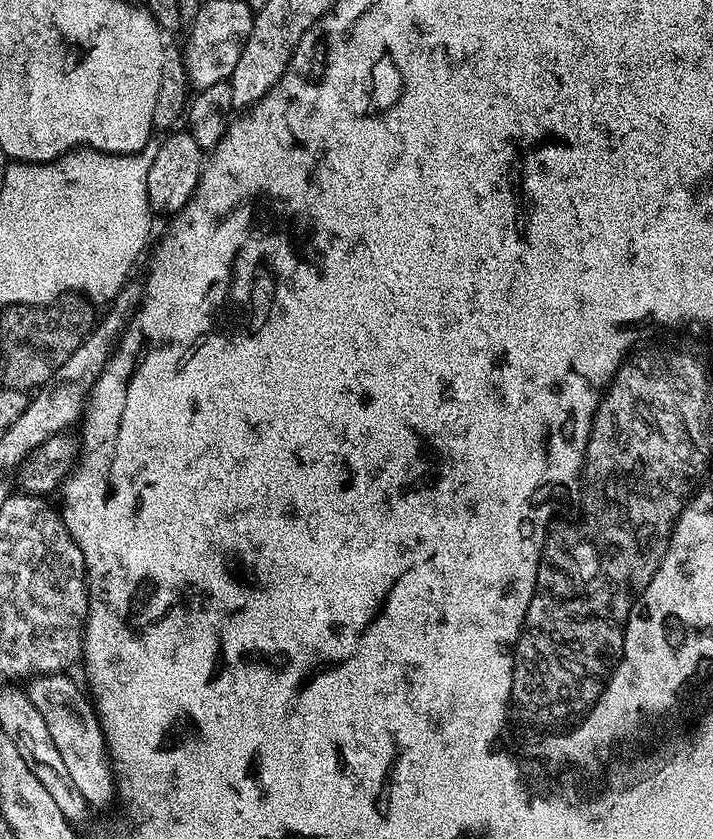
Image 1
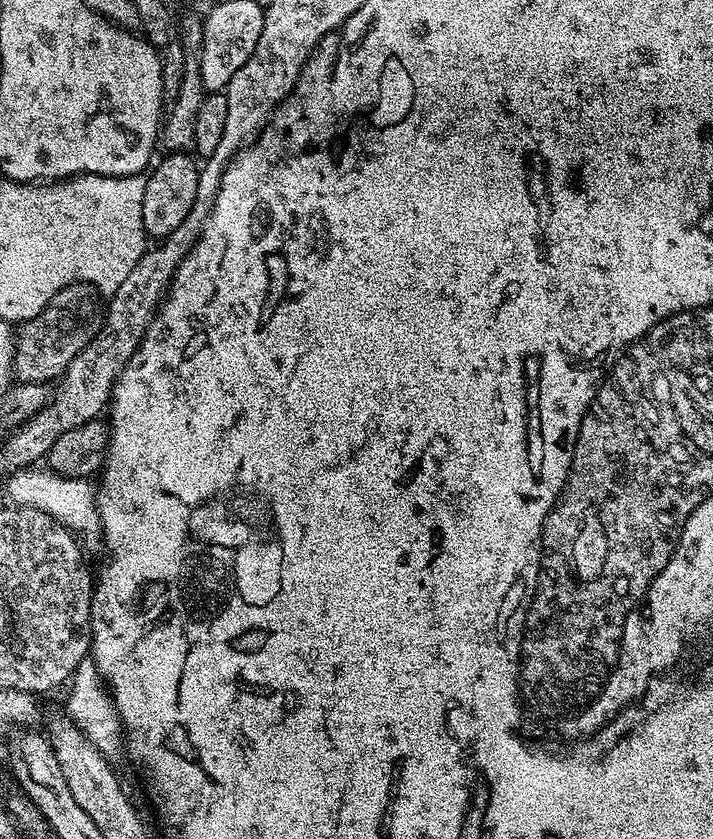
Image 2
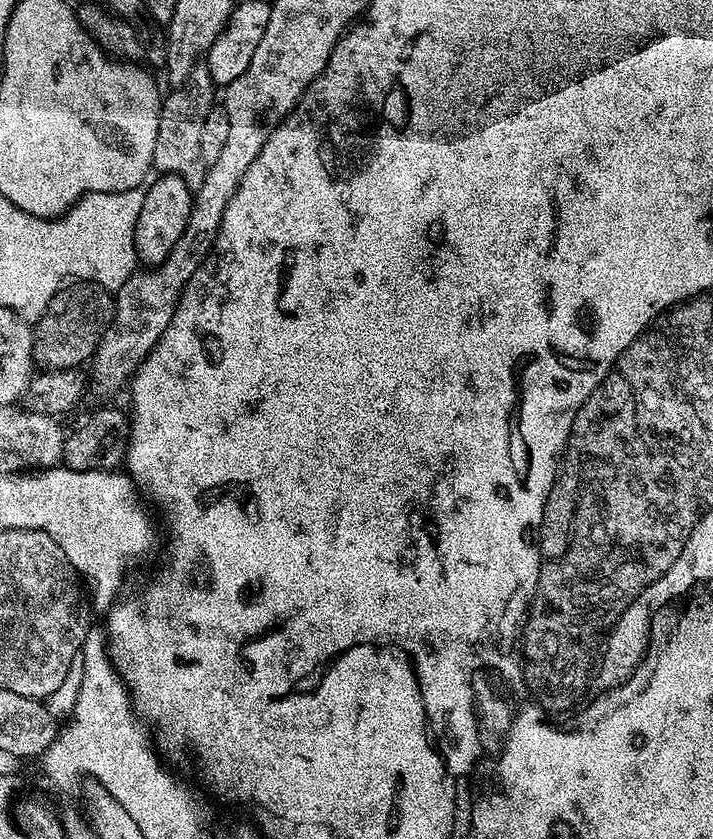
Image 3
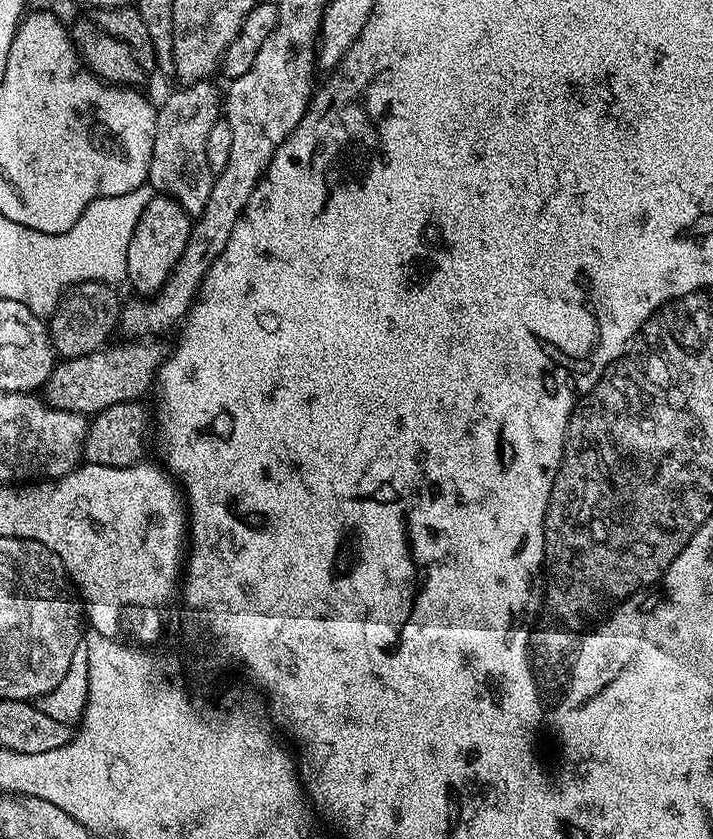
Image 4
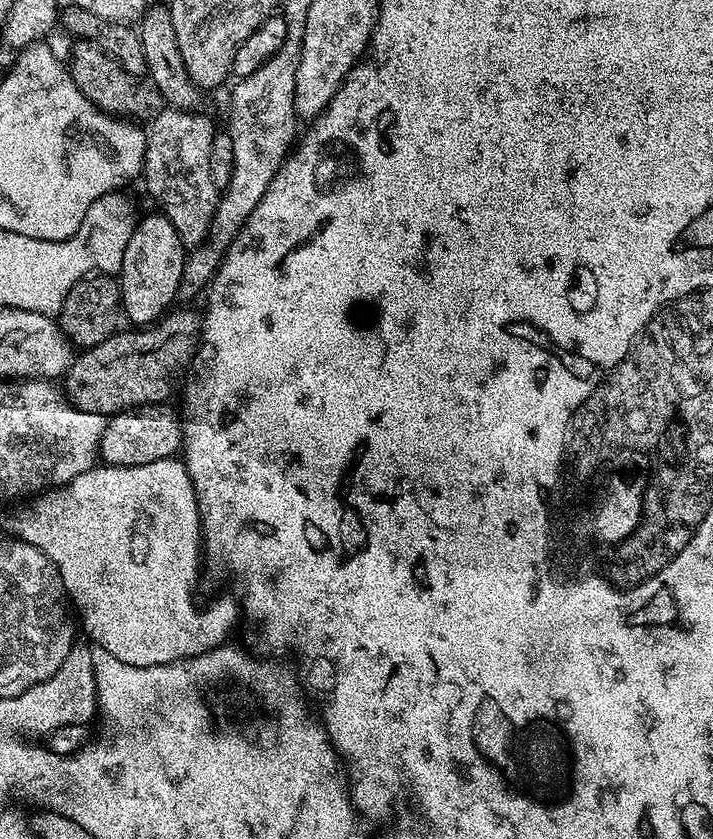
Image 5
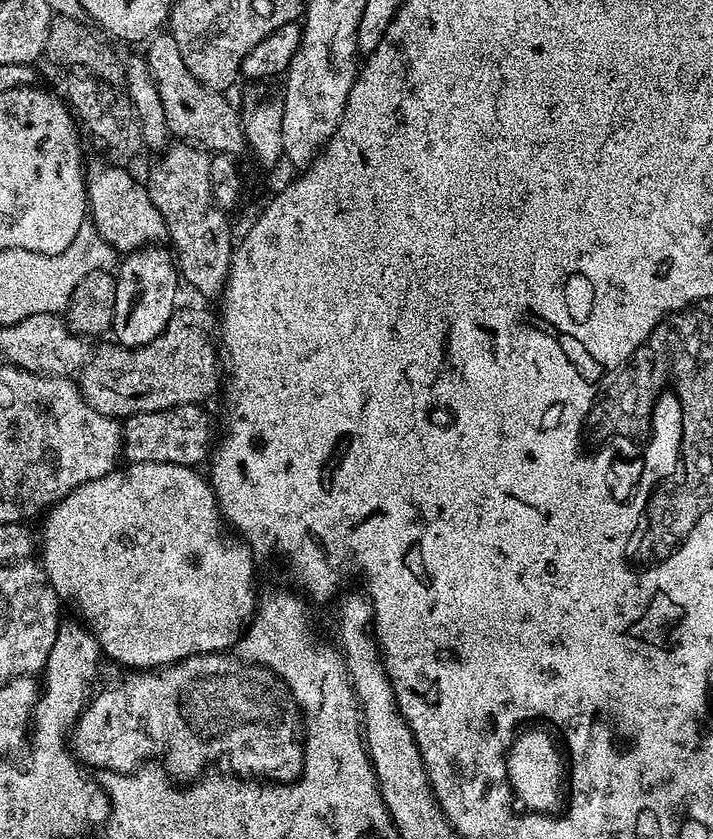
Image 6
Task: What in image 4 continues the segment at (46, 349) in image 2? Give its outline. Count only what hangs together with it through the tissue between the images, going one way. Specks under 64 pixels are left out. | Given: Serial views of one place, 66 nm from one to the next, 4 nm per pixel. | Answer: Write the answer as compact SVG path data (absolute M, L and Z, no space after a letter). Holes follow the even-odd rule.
M83 280L81 284L74 284L61 296L56 304L56 311L52 313L47 321L48 339L57 357L65 360L76 359L79 356L90 355L105 347L113 338L112 331L117 331L120 323L120 310L122 300L116 297L117 289L111 284L104 284L101 280Z

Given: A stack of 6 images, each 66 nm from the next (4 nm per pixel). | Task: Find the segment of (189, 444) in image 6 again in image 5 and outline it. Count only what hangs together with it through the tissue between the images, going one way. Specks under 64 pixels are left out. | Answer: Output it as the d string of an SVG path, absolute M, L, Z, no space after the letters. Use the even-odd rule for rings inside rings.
M166 402L146 404L110 416L98 445L99 459L109 467L124 468L177 455L183 445L183 423L177 409L175 412L168 405Z

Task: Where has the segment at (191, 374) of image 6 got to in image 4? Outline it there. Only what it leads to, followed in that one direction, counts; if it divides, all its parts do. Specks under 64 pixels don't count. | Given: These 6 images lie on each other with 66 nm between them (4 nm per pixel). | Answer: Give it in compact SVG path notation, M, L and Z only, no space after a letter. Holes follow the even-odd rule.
M158 338L128 340L126 344L107 345L90 355L79 356L76 359L59 361L52 369L52 374L42 389L42 399L49 408L60 409L76 415L95 416L106 408L118 403L137 401L142 394L151 389L168 353L167 345Z

